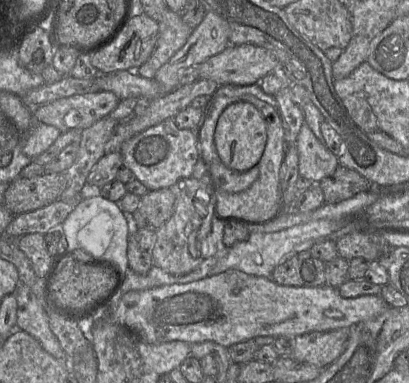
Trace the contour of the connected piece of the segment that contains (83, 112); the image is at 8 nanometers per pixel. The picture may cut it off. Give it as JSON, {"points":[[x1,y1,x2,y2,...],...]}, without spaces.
{"points":[[110,91,74,95,40,105,33,117,56,127,61,133,76,128,84,130,108,116,119,102]]}

